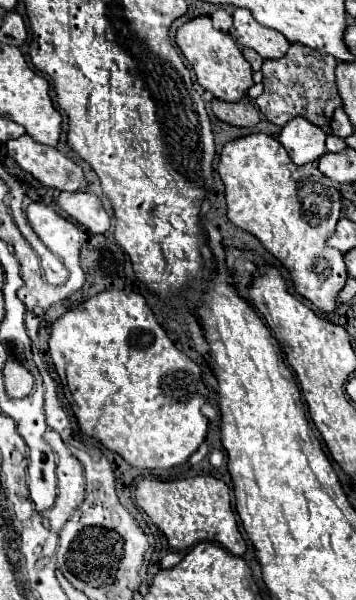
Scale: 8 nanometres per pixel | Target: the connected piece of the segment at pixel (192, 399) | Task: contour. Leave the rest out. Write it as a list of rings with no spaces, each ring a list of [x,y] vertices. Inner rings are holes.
[[[103,290],[65,312],[51,326],[49,354],[81,432],[123,456],[131,466],[163,470],[179,466],[187,462],[205,440],[207,418],[201,414],[201,406],[205,404],[207,388],[201,380],[201,370],[175,348],[141,294]]]

